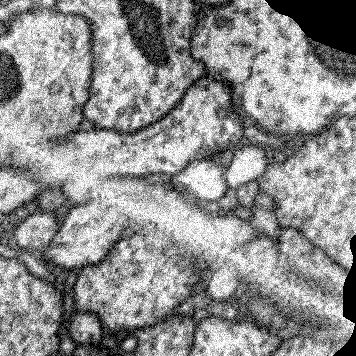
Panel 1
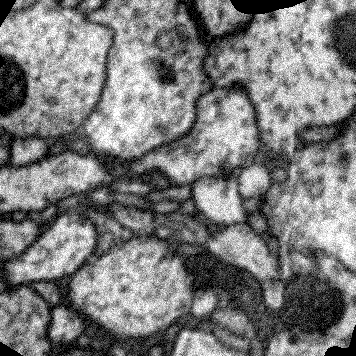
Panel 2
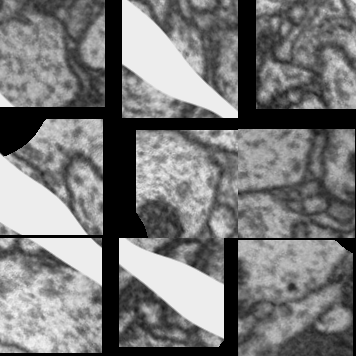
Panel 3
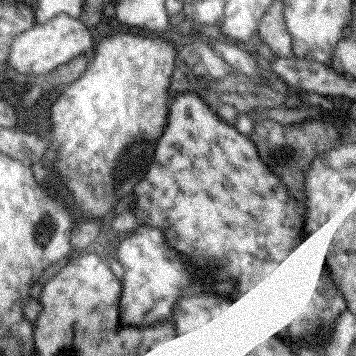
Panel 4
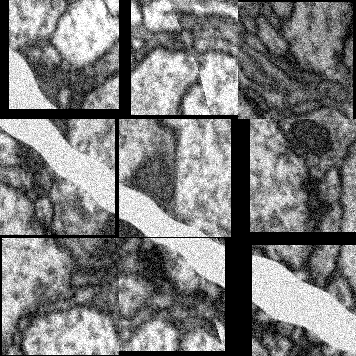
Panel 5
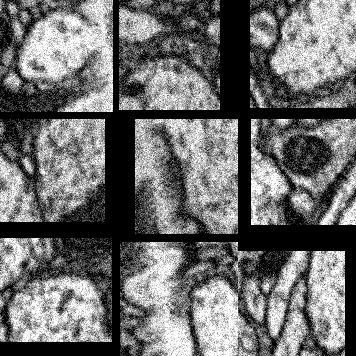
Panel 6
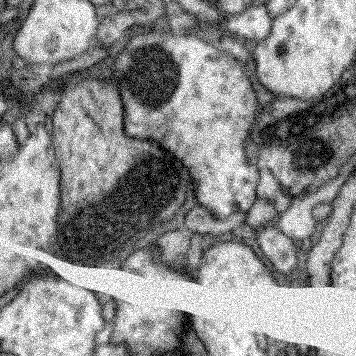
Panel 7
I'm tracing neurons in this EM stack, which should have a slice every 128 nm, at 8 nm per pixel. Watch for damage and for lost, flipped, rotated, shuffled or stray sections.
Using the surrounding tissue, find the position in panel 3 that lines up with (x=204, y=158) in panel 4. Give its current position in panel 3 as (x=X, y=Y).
(x=145, y=112)

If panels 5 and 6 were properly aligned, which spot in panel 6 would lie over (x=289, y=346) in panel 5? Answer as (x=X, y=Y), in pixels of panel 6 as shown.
(x=278, y=338)

